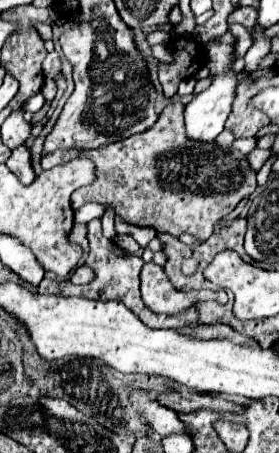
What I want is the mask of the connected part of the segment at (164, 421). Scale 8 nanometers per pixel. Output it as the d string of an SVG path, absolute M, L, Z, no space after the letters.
M135 391L131 395L131 401L133 401L133 405L139 405L139 409L143 411L143 415L147 417L147 421L151 423L151 427L157 435L165 437L171 433L187 433L185 423L179 421L179 417L173 409L159 405L157 401L149 401L147 395L139 393L139 391Z

